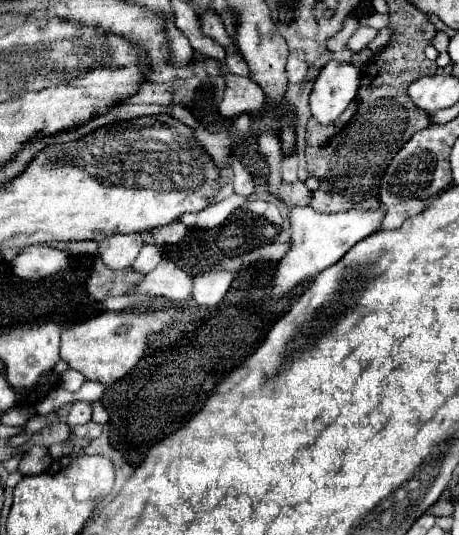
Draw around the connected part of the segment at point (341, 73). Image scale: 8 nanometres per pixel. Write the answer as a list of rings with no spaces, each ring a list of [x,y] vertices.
[[[331,60],[315,80],[309,96],[311,114],[321,124],[331,124],[351,104],[359,90],[361,72],[353,64]]]

